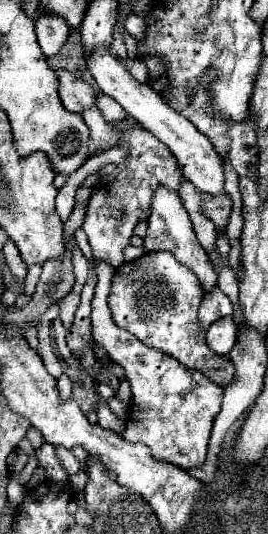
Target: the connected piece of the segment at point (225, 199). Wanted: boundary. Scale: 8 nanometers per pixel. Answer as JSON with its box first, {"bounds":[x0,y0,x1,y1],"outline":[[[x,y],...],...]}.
{"bounds":[201,192,233,231],"outline":[[[201,192],[202,196],[202,212],[212,219],[216,225],[217,230],[223,231],[227,224],[230,216],[230,212],[233,206],[233,201],[228,194],[222,196],[212,196],[208,193]]]}

